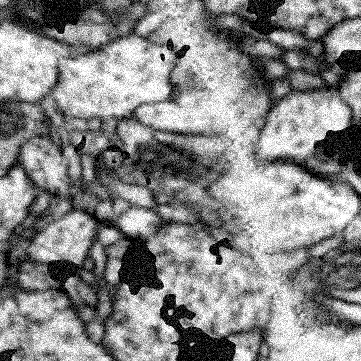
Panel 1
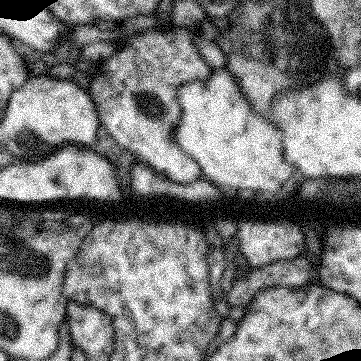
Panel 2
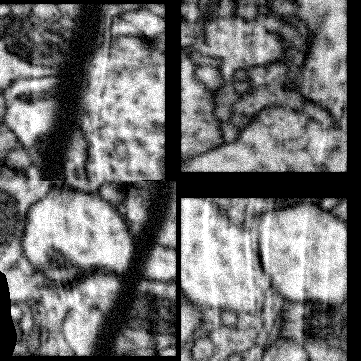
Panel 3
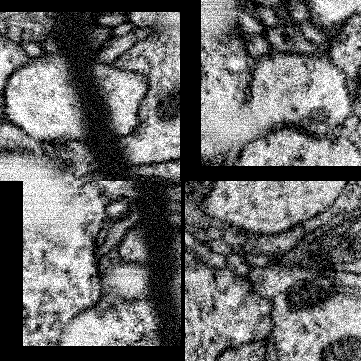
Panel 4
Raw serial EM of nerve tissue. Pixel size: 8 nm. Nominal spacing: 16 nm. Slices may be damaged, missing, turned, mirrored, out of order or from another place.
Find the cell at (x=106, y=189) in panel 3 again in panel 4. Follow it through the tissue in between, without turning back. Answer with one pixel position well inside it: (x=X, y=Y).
(x=256, y=46)

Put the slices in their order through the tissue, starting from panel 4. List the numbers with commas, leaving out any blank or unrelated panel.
4, 3, 1, 2

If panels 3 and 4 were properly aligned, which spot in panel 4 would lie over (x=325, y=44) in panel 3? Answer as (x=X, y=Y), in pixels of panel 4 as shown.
(x=82, y=253)

